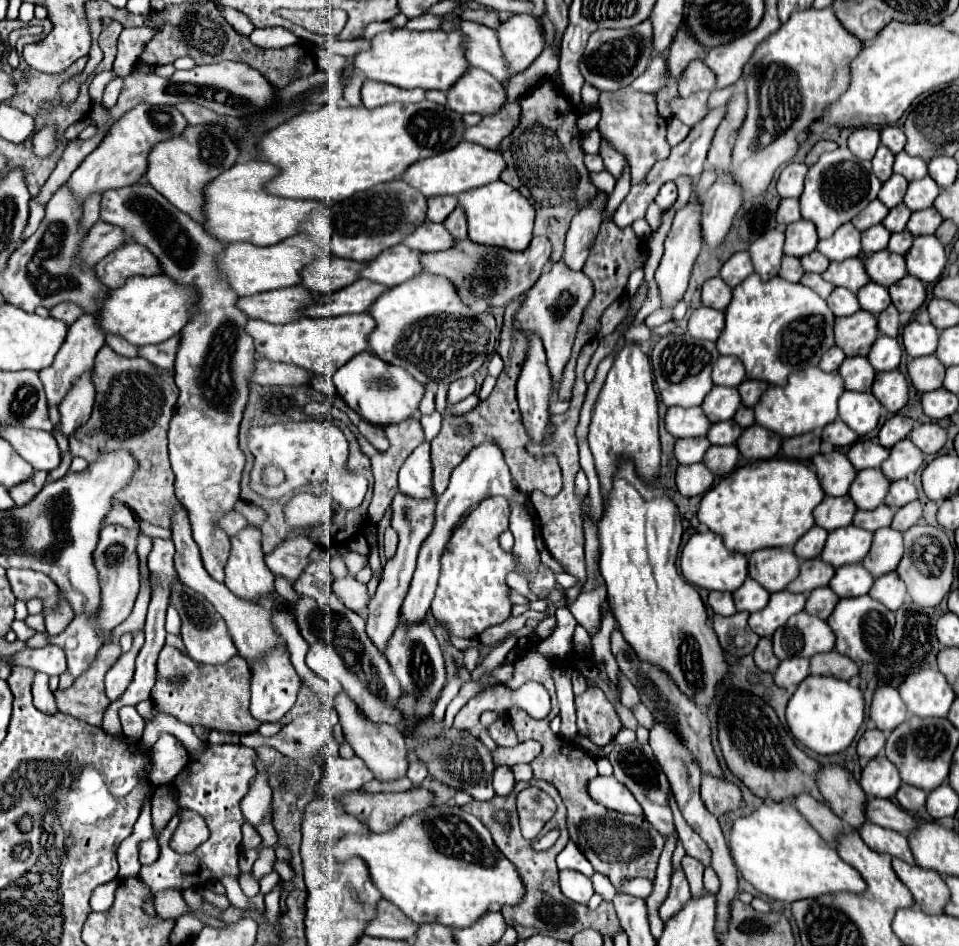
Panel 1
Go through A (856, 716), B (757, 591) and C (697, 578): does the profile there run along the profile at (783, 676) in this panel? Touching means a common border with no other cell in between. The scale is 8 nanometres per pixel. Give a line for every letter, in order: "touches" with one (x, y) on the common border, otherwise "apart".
A: touches (801, 681)
B: apart
C: apart

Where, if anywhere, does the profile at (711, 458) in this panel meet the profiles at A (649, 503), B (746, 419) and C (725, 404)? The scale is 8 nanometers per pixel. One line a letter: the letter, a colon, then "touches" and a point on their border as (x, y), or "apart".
A: apart
B: apart
C: apart

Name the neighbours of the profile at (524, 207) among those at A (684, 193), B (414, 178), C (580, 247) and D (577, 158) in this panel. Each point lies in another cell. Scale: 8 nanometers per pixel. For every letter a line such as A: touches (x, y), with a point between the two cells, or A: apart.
A: apart
B: touches (479, 187)
C: apart
D: touches (526, 198)

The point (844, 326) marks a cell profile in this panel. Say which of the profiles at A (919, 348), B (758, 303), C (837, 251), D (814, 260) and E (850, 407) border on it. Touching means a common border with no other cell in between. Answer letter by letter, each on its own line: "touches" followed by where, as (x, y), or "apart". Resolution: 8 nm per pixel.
A: apart
B: touches (833, 331)
C: apart
D: apart
E: apart

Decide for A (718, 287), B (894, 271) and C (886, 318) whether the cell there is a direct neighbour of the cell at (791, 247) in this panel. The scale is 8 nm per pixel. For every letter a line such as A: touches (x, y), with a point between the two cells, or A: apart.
A: apart
B: apart
C: apart

